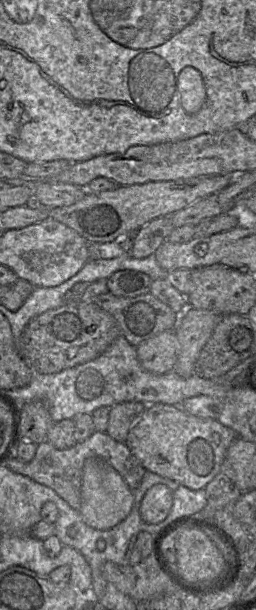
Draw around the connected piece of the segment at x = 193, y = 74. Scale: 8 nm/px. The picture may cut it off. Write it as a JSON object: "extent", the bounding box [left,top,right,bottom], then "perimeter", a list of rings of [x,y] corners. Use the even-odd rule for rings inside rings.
{"extent":[177,67,206,114],"perimeter":[[[191,67],[183,69],[177,87],[184,110],[190,114],[198,112],[206,101],[206,87],[201,74]]]}

